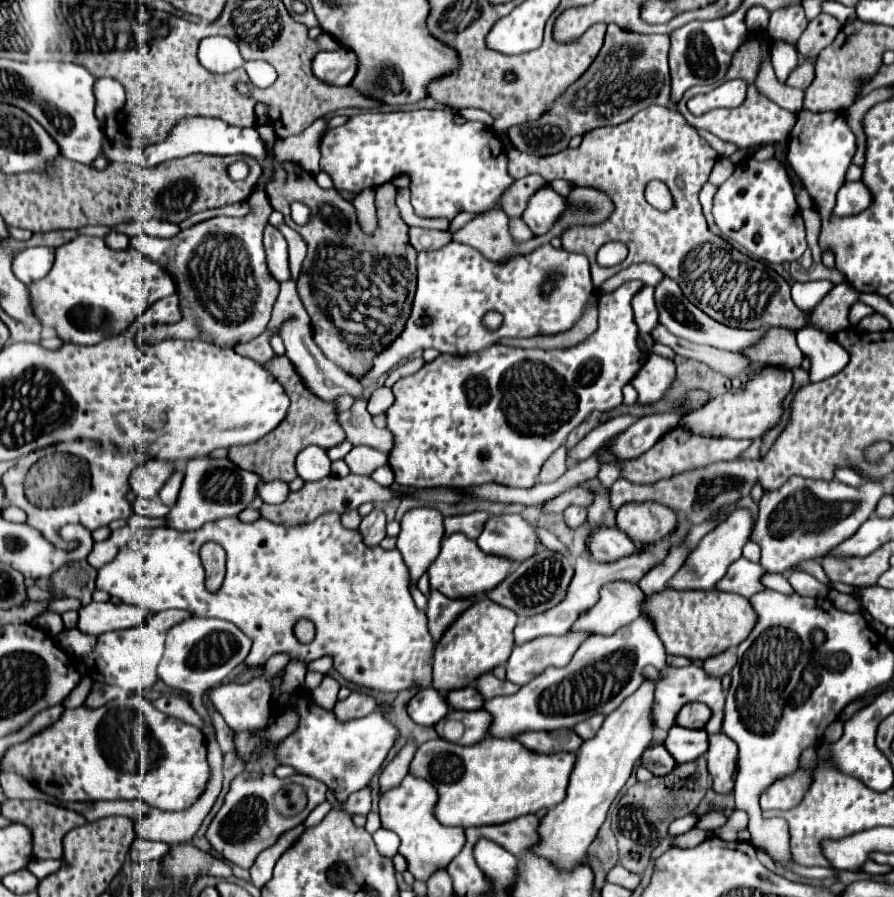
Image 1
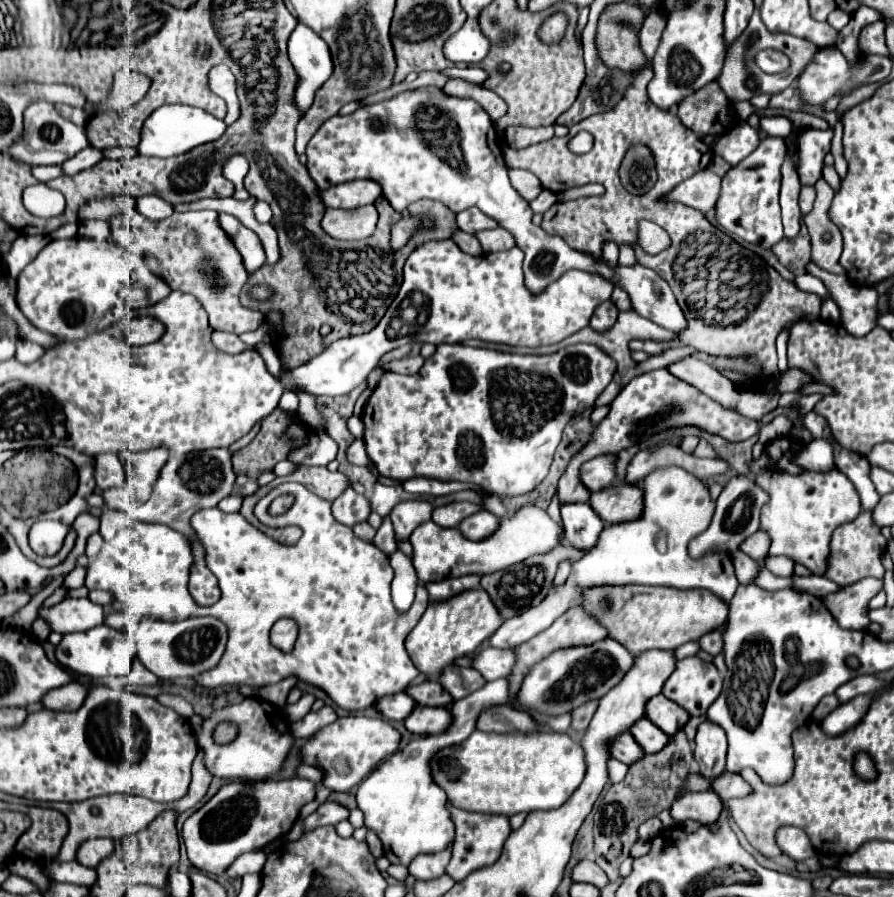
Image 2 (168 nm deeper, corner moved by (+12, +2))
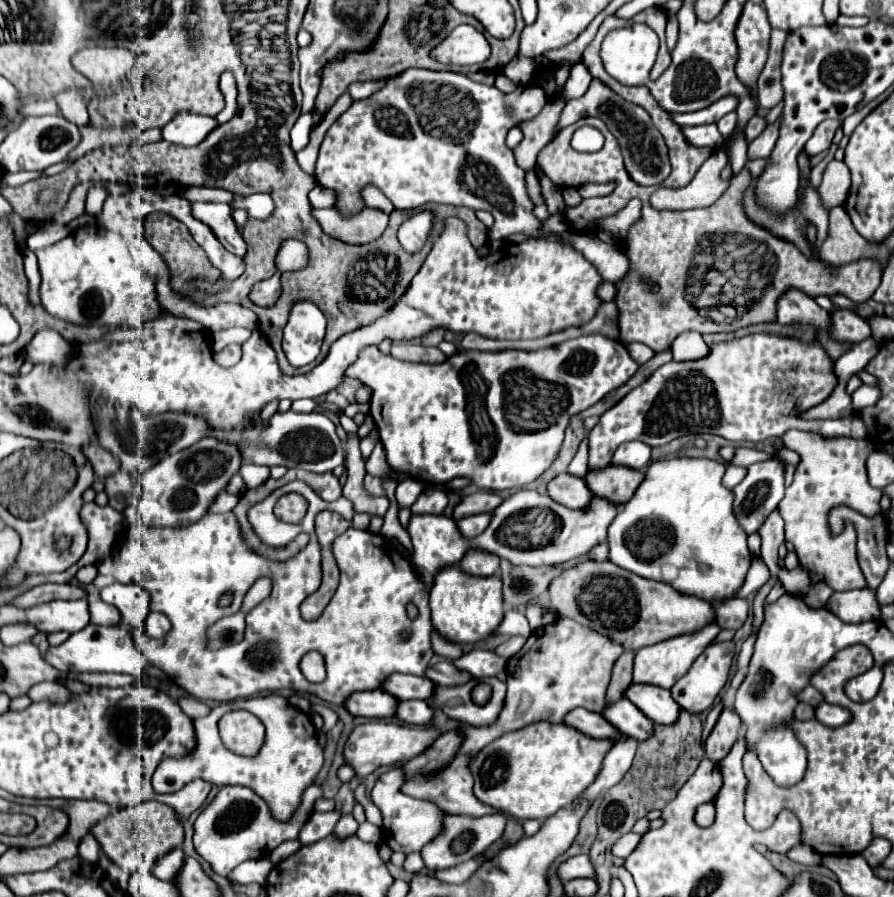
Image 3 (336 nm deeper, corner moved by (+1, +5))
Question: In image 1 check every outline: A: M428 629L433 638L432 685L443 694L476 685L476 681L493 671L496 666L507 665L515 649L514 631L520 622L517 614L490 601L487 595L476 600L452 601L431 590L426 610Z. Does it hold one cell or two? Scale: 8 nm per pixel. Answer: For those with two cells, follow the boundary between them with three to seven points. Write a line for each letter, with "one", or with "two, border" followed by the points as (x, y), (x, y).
A: two, border (474, 600), (450, 624), (442, 634), (441, 639), (434, 645)

